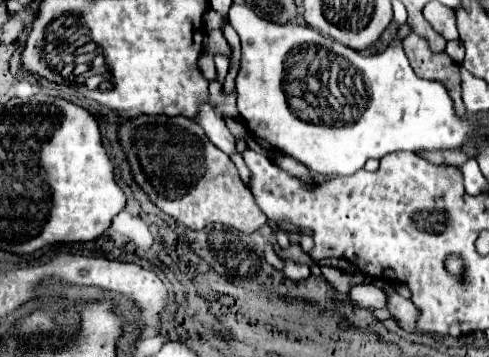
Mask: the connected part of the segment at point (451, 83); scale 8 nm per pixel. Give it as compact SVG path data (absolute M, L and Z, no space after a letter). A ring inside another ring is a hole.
M410 33L404 41L404 51L410 59L412 69L416 71L416 75L424 77L424 79L432 79L432 81L440 81L444 83L444 87L448 89L448 95L454 101L454 109L456 113L462 117L464 105L460 99L460 73L458 73L458 65L446 55L446 53L432 53L428 49L426 39Z

